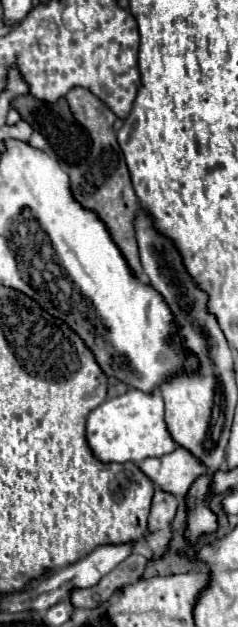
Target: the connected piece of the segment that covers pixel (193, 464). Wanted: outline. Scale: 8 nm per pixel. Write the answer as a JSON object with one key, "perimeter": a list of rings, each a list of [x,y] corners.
{"perimeter":[[[181,447],[165,457],[145,459],[139,469],[153,481],[153,485],[173,493],[177,499],[183,499],[195,477],[205,473],[205,467]]]}

